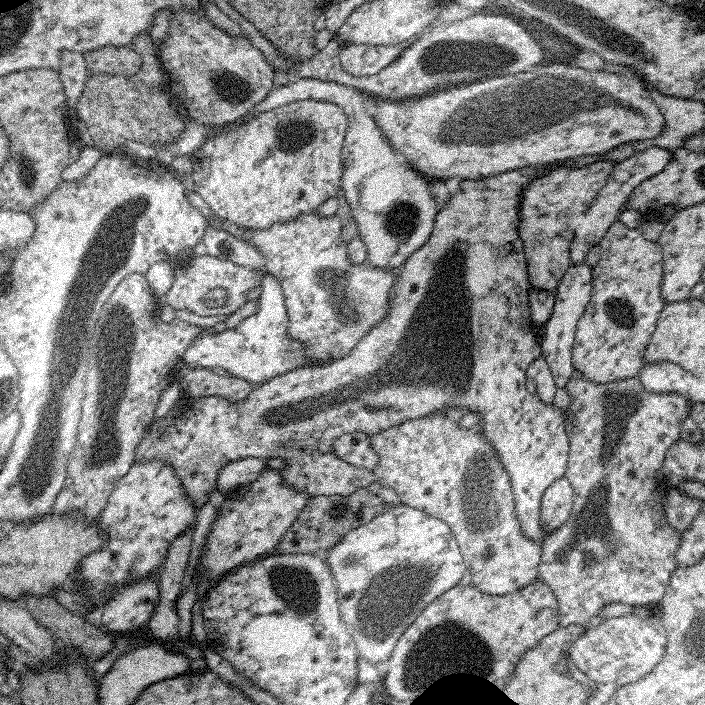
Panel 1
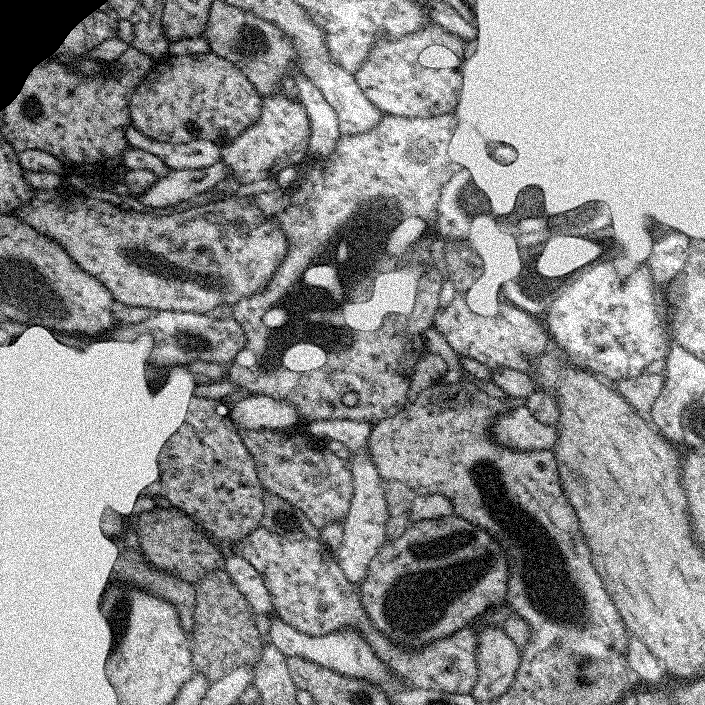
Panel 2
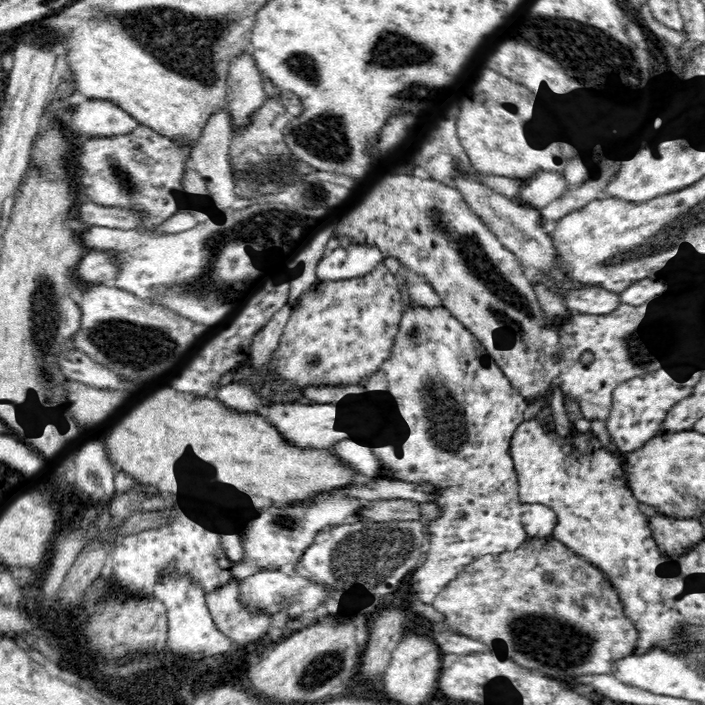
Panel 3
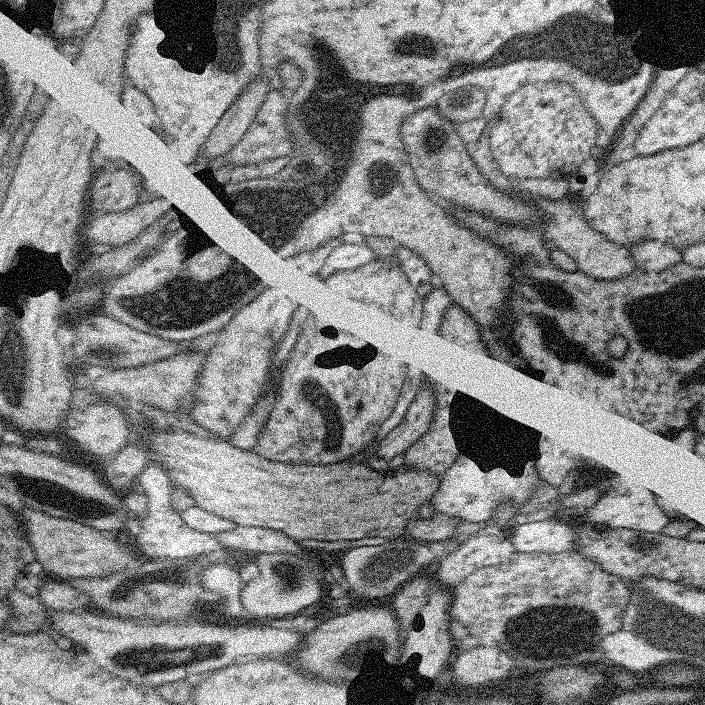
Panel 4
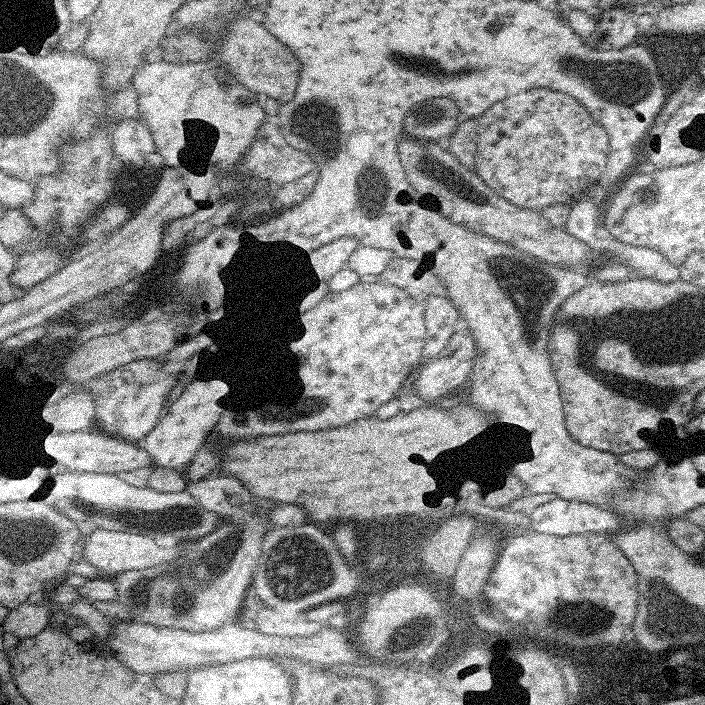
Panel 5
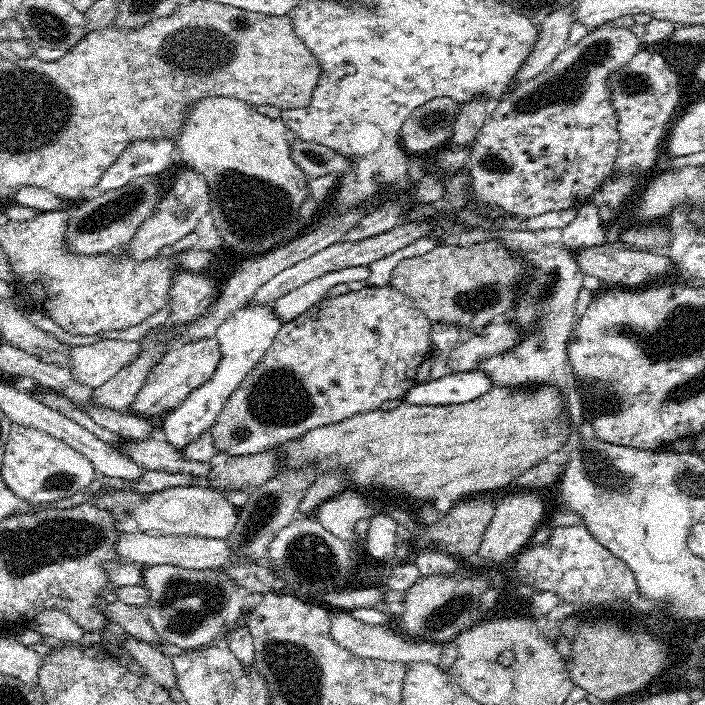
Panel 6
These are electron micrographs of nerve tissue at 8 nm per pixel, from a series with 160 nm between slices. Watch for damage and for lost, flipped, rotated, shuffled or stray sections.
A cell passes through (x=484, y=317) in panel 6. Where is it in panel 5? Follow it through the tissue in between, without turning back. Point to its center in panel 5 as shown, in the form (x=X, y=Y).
(x=405, y=273)

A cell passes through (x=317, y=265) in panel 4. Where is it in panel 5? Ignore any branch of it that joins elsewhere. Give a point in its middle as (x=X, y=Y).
(x=320, y=265)

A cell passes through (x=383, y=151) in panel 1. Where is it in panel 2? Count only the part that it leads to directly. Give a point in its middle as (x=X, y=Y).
(x=167, y=341)

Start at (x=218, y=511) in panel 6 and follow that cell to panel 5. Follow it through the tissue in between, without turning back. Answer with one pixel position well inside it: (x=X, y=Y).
(x=106, y=500)

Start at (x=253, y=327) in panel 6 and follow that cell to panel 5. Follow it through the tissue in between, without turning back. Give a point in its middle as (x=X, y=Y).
(x=176, y=440)

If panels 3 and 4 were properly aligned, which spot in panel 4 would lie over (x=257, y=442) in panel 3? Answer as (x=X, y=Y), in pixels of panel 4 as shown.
(x=299, y=487)

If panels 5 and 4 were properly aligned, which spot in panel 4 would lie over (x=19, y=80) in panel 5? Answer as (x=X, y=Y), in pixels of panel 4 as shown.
(x=21, y=91)

